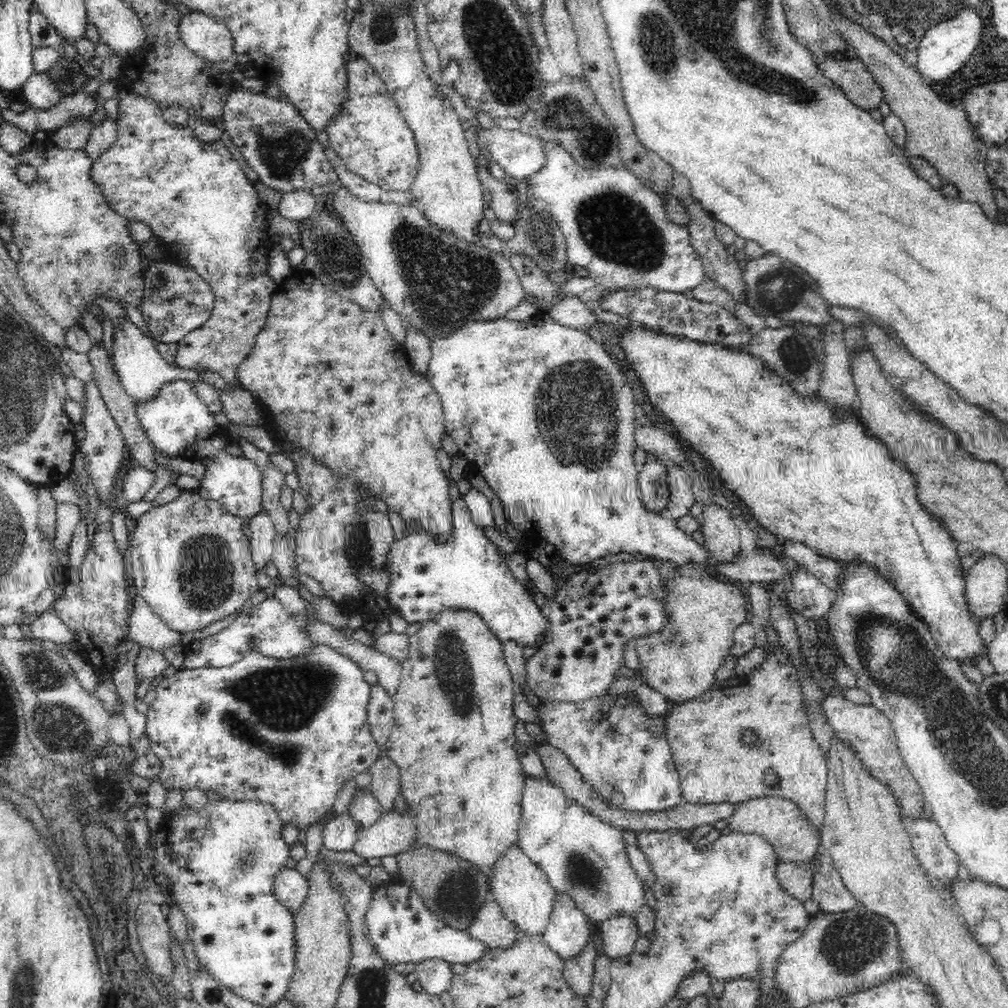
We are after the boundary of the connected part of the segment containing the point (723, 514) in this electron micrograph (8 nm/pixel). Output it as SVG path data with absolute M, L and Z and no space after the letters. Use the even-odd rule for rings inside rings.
M708 504L704 511L704 536L702 543L717 562L734 560L740 547L740 530L734 523L734 515L729 509L718 504Z

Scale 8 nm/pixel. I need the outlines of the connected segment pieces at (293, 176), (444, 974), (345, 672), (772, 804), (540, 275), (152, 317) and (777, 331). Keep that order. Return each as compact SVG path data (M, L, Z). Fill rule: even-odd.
M236 88L225 100L222 111L222 130L230 135L247 163L258 174L258 182L274 191L283 194L296 190L312 191L316 186L326 188L339 180L334 166L324 154L324 148L316 139L316 131L290 101L286 102L282 98L276 99L263 93Z
M437 957L416 963L415 974L423 987L422 992L427 992L430 996L441 996L454 976L451 966L448 960Z
M314 641L311 648L302 657L274 658L250 652L238 663L225 668L194 668L180 669L176 674L162 677L156 688L155 701L149 705L147 711L147 726L145 735L150 739L149 752L155 754L161 762L160 772L157 774L160 784L166 789L166 793L172 788L180 791L189 791L194 788L207 793L209 790L230 798L232 801L262 801L279 812L284 825L292 824L300 828L307 828L322 819L330 810L336 800L338 791L346 780L354 779L356 774L368 770L376 759L380 747L370 733L368 727L368 703L370 702L371 685L364 680L362 671L351 657L338 653L337 648L329 644L320 644Z
M768 797L758 798L742 803L736 811L727 818L728 832L758 833L773 844L778 858L786 863L804 863L817 854L820 846L820 836L816 828L801 813L798 805L790 800Z
M511 256L510 262L516 269L521 285L527 295L533 295L540 311L550 310L559 300L561 285L551 282L547 274L526 256Z
M156 260L145 265L142 313L151 336L161 344L180 342L186 333L201 328L214 310L214 293L194 269Z
M787 323L787 326L782 328L760 329L752 334L745 351L760 358L768 368L776 371L781 377L785 377L785 380L800 396L819 396L818 384L820 384L822 364L816 358L816 351L808 339L802 332L798 332L794 324Z

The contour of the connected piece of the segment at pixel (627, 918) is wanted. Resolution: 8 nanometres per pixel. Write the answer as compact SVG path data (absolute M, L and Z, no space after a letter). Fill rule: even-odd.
M612 913L599 924L607 957L626 956L627 953L634 952L634 944L639 937L634 916L629 913Z

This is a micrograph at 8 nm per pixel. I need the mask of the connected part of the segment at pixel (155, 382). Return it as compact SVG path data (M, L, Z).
M130 318L113 330L112 354L122 386L136 405L150 402L162 386L176 379L205 384L200 371L182 368L164 360L152 337L147 336Z

